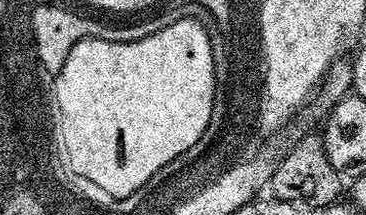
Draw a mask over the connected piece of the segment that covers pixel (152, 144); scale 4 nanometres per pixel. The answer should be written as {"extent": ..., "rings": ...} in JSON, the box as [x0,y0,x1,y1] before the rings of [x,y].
{"extent":[54,16,214,199],"rings":[[[189,16],[175,17],[167,27],[158,32],[131,42],[109,42],[103,38],[85,38],[80,40],[68,52],[68,60],[64,60],[64,68],[60,68],[54,79],[54,99],[59,108],[59,118],[62,121],[62,130],[66,133],[67,149],[70,150],[71,161],[82,174],[89,175],[94,182],[101,183],[104,192],[111,199],[128,197],[136,192],[146,180],[160,172],[170,160],[186,153],[186,150],[196,144],[201,134],[208,128],[209,118],[212,116],[214,98],[214,66],[211,31],[201,26],[194,18]]]}

